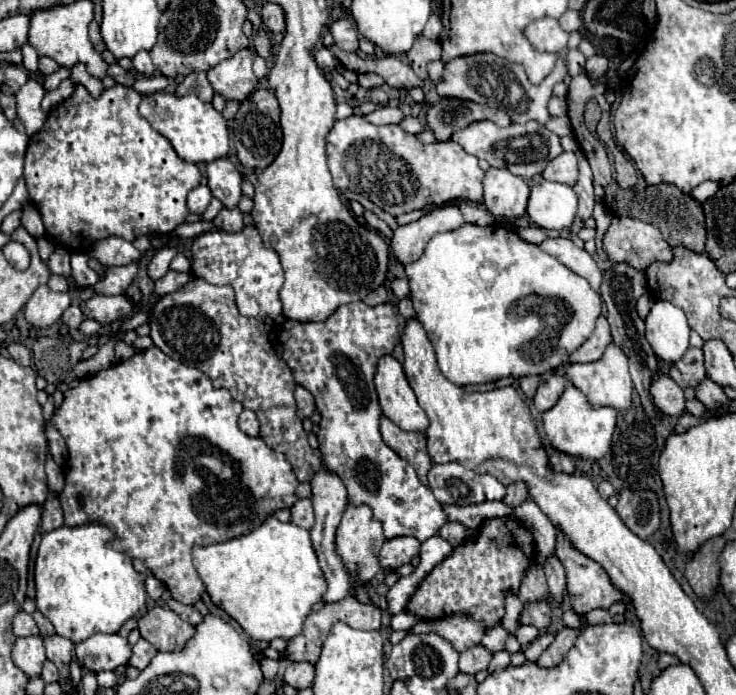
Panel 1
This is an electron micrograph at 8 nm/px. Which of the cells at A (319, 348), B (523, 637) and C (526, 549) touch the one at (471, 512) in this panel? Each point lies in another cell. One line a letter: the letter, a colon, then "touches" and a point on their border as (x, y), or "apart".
A: touches (444, 512)
B: apart
C: touches (493, 518)

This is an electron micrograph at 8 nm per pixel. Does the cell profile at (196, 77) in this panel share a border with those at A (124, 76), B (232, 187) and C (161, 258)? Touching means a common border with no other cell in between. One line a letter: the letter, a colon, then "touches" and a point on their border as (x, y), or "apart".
A: apart
B: apart
C: apart

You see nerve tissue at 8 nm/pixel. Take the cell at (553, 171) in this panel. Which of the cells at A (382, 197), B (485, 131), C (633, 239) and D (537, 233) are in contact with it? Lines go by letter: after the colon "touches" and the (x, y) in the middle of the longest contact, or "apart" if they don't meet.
A: apart
B: touches (548, 162)
C: apart
D: apart

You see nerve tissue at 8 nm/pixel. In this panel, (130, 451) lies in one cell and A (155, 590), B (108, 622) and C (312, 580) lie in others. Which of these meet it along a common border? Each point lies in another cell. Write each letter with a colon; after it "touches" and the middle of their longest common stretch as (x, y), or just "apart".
A: touches (158, 580)
B: touches (108, 528)
C: touches (215, 544)

